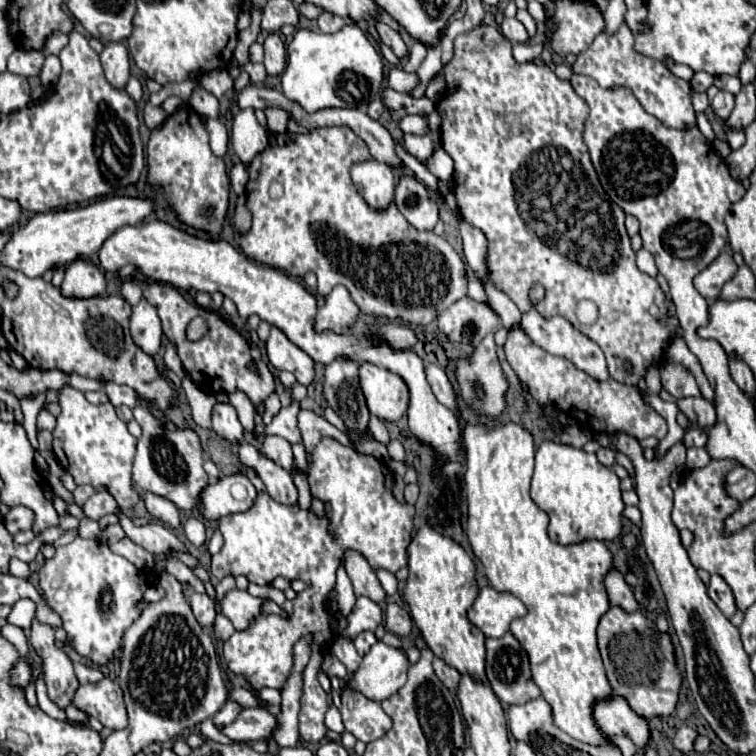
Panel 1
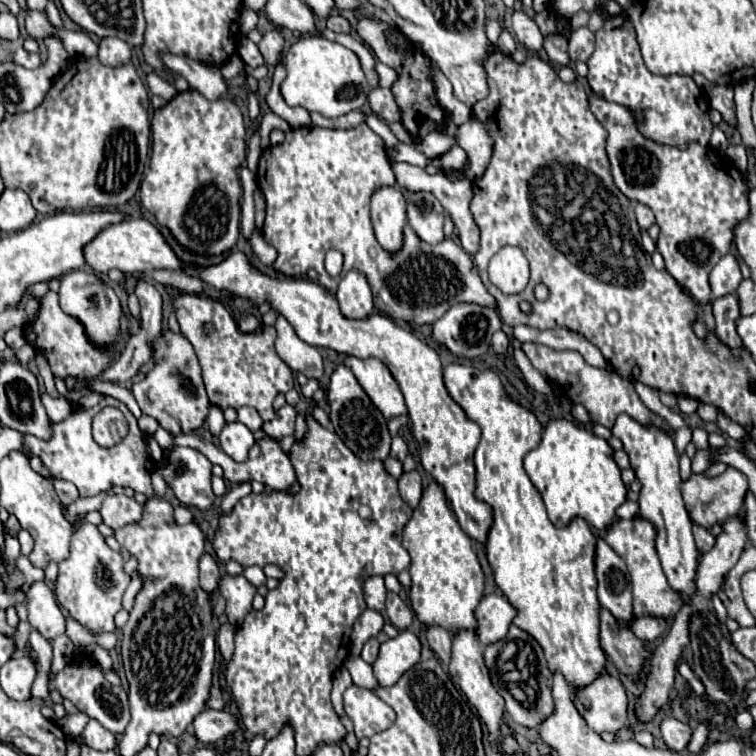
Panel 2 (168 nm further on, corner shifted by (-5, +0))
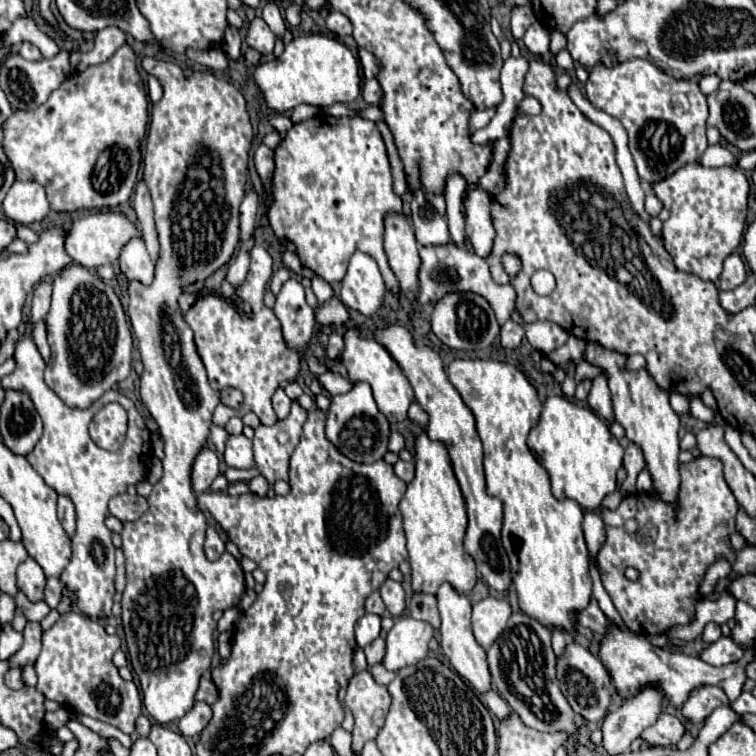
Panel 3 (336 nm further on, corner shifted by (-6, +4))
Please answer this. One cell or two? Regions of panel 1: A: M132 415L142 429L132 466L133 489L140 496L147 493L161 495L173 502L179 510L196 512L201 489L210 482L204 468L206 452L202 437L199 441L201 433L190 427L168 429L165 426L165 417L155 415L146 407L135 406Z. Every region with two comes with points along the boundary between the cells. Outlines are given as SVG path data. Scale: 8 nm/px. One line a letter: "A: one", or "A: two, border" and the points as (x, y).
A: one

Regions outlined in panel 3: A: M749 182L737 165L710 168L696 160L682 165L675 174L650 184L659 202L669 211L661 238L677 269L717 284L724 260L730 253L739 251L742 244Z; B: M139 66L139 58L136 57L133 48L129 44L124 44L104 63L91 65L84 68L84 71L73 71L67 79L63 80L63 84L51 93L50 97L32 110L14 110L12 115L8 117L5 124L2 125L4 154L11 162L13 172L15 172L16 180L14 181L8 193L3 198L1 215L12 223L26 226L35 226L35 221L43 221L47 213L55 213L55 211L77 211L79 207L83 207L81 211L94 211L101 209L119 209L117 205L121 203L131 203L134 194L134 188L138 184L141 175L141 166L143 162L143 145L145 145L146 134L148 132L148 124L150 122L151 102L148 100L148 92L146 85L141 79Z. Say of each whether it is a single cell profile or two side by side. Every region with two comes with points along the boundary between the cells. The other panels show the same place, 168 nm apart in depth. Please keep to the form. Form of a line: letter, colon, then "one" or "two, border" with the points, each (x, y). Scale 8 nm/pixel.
A: one
B: two, border (16, 180), (34, 180), (38, 182), (45, 191), (46, 200), (51, 212)

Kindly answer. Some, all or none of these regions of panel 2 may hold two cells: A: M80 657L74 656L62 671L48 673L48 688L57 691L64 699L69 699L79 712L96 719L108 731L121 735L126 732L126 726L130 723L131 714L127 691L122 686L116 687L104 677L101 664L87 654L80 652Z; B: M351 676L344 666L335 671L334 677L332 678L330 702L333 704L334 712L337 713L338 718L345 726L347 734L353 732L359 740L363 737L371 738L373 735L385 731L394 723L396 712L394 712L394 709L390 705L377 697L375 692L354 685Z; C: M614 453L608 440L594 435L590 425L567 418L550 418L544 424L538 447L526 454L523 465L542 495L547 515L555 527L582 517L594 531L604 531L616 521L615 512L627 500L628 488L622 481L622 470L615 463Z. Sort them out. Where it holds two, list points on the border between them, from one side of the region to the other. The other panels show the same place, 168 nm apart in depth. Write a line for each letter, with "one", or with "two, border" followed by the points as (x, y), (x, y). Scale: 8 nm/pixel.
A: one
B: two, border (353, 684), (342, 693), (343, 708), (351, 720), (353, 731)
C: one

